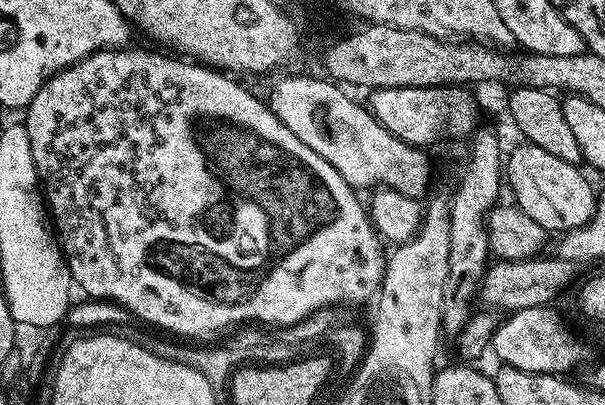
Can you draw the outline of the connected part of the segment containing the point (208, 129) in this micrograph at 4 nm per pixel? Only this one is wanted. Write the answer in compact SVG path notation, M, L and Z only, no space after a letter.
M133 48L101 49L68 65L39 87L35 99L31 99L29 108L23 113L39 188L55 226L61 252L65 254L72 284L76 288L78 285L86 298L116 302L129 310L134 318L181 337L209 337L228 325L240 327L256 323L261 327L278 327L297 324L319 308L329 305L352 307L369 296L370 300L380 290L387 257L384 252L381 254L382 242L366 206L361 206L357 198L360 196L346 183L343 175L339 175L327 159L315 155L307 143L291 135L285 124L269 110L268 104L248 93L243 86L236 85L232 76L189 59L163 57L149 49Z

